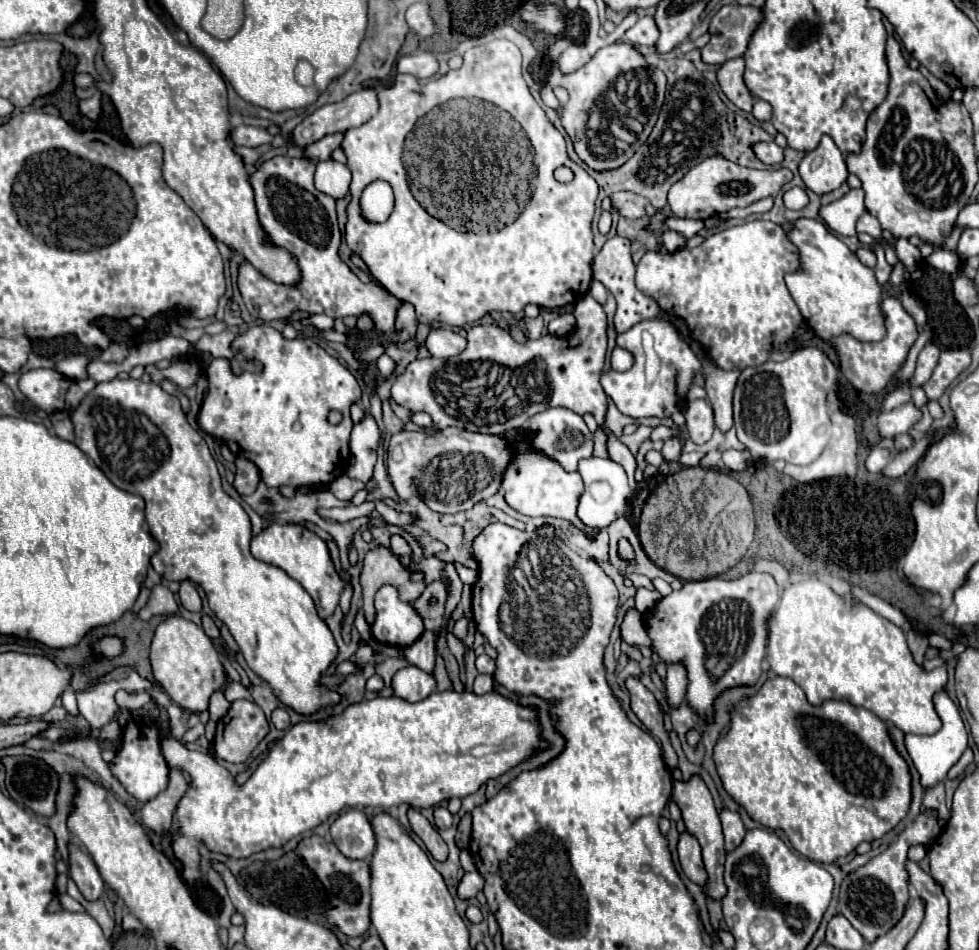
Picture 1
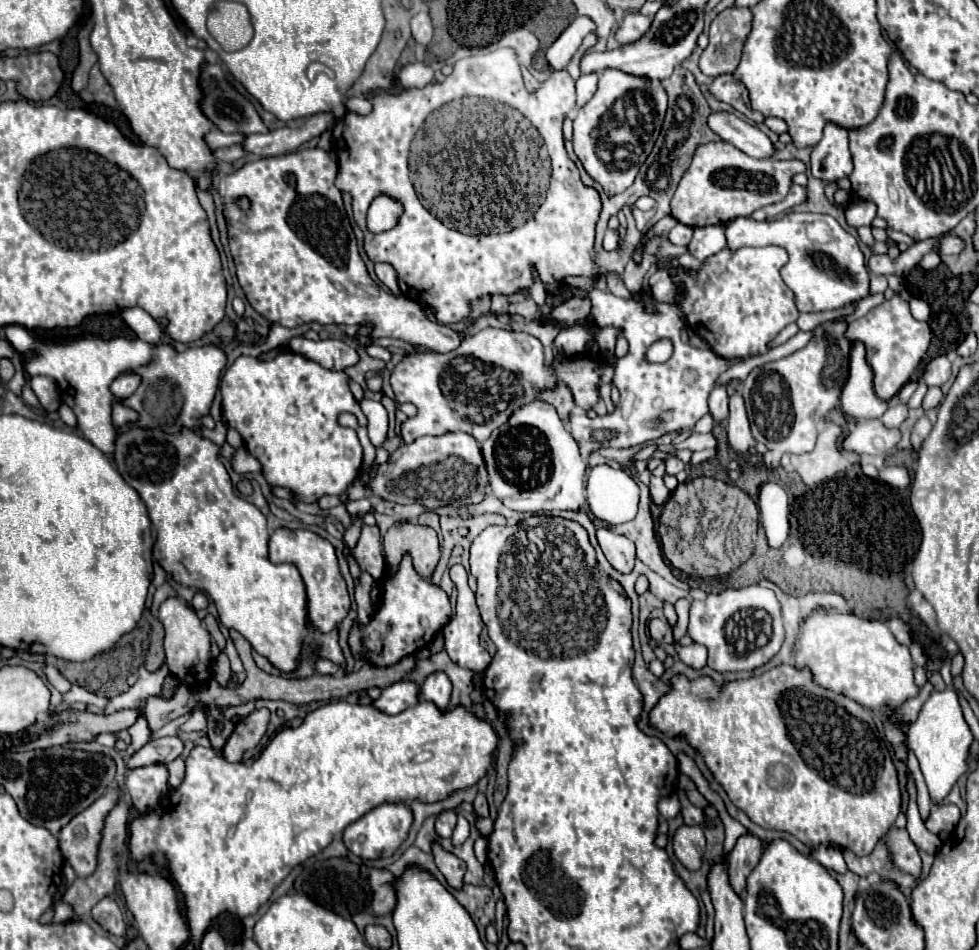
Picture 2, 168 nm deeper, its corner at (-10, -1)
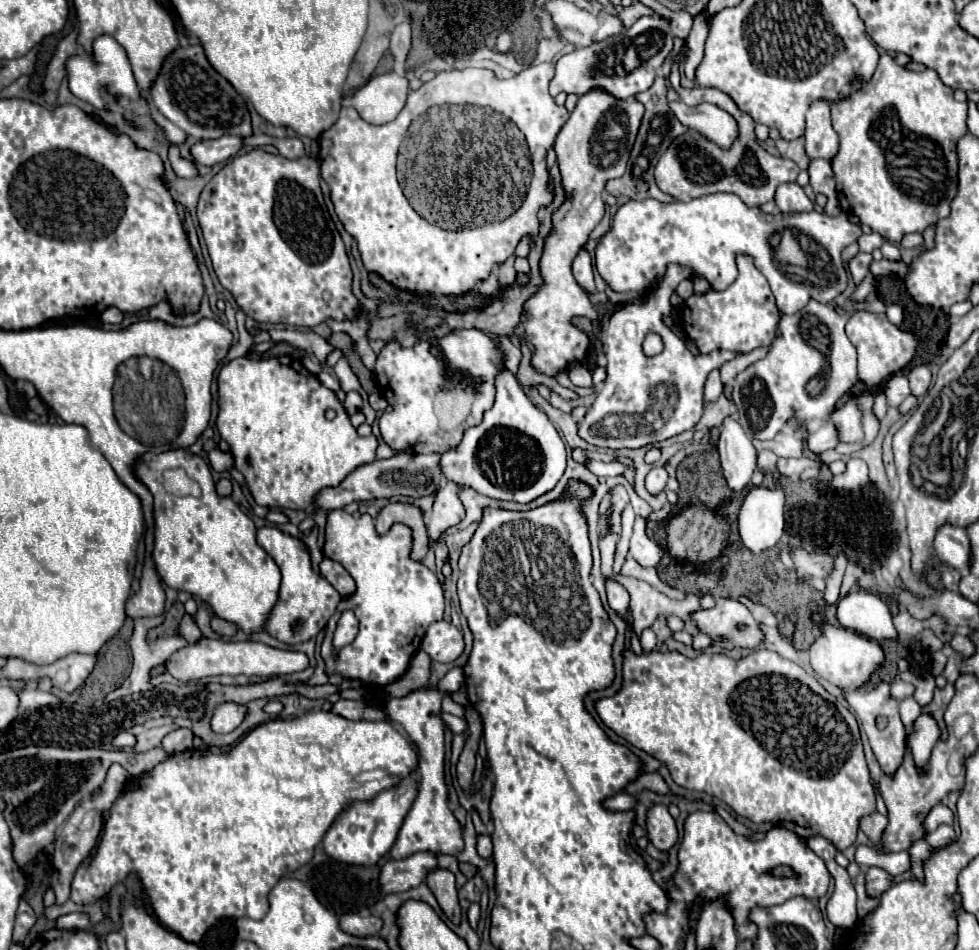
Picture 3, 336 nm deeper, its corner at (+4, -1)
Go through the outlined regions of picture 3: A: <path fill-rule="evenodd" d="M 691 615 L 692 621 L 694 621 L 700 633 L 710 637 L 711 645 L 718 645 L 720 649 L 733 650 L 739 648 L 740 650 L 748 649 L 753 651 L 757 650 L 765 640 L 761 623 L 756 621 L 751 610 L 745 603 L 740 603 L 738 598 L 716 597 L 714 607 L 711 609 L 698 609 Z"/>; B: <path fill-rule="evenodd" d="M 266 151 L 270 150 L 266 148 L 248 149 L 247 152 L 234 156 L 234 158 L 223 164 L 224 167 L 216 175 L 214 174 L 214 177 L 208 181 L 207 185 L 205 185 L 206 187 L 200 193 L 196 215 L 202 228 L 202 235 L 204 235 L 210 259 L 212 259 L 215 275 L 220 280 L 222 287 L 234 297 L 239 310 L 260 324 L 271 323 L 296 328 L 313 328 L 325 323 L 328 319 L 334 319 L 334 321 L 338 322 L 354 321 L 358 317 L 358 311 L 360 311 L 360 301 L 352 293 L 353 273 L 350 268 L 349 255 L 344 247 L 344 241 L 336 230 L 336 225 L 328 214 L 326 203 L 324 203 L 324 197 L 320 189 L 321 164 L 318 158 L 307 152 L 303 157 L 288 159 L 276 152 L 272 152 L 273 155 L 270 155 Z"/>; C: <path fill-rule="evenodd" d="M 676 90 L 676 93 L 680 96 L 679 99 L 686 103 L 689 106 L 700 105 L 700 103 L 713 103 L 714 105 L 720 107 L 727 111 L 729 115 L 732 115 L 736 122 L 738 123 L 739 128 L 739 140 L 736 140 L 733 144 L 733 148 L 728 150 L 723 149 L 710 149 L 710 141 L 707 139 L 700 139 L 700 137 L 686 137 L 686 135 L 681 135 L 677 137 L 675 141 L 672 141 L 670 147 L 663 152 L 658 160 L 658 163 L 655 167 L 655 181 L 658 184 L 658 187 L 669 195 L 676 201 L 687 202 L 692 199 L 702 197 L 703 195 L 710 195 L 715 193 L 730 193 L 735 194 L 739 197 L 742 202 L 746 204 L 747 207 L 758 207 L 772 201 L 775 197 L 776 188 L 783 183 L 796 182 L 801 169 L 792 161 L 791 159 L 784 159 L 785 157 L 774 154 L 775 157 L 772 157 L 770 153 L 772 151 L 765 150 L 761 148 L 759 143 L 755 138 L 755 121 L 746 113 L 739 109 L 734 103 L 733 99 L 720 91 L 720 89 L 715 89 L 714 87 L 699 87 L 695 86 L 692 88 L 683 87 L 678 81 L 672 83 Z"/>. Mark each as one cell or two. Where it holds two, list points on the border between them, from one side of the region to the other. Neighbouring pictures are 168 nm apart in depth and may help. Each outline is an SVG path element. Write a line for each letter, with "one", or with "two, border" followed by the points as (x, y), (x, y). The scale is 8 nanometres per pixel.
A: one
B: one
C: one

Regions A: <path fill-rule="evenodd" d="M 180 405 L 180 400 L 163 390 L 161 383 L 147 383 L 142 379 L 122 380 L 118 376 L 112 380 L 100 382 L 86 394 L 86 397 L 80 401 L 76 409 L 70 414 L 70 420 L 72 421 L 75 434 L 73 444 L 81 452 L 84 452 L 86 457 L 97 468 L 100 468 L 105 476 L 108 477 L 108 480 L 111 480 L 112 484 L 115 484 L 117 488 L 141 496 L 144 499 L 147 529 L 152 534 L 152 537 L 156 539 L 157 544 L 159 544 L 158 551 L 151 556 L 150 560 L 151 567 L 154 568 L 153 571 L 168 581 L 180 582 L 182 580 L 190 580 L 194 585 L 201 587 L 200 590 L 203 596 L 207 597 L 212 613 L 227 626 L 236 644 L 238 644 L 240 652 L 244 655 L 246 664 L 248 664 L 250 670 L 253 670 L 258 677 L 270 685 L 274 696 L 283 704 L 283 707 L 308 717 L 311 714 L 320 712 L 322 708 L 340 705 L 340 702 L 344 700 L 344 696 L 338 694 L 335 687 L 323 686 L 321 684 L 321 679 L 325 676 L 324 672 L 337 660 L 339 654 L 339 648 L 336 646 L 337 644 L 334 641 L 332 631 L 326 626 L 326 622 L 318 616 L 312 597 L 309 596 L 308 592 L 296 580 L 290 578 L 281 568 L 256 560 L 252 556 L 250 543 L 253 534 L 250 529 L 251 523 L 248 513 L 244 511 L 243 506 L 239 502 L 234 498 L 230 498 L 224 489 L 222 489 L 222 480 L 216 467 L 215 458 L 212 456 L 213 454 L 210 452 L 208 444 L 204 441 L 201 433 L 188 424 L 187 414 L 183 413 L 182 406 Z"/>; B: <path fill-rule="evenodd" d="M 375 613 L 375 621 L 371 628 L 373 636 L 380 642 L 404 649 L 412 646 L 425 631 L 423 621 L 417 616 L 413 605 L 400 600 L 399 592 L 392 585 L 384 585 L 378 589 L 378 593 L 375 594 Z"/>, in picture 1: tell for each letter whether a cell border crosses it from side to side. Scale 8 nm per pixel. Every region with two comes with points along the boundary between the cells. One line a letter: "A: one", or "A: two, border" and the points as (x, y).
A: one
B: one

